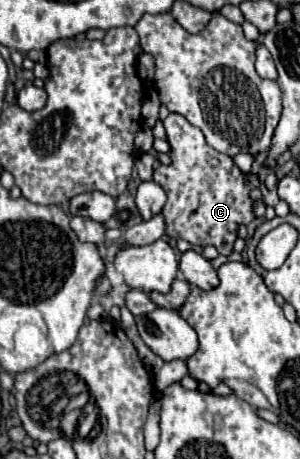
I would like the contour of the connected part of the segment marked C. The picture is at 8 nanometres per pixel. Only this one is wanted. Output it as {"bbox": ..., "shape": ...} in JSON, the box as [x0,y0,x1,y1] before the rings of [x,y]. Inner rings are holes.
{"bbox":[154,113,260,255],"shape":[[[170,113],[164,119],[166,141],[170,143],[170,165],[160,165],[154,171],[154,181],[166,191],[168,201],[162,209],[166,235],[184,239],[192,245],[214,245],[220,255],[230,255],[238,239],[238,227],[254,221],[254,201],[250,191],[260,187],[260,179],[252,173],[242,173],[230,155],[212,149],[202,131],[188,123],[182,115]]]}

